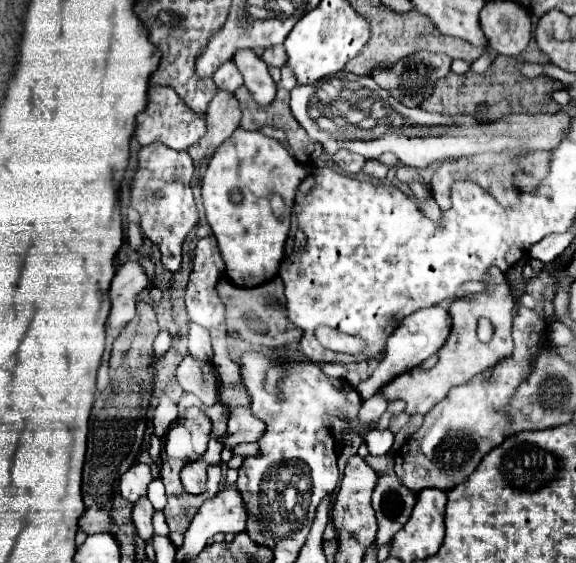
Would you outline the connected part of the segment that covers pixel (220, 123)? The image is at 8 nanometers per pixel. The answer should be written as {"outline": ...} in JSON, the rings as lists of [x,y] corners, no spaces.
{"outline":[[[219,90],[207,110],[205,138],[201,138],[201,142],[189,148],[191,158],[195,162],[201,162],[203,158],[213,156],[217,146],[235,132],[235,128],[239,126],[239,120],[241,120],[241,110],[235,94],[227,90]]]}

